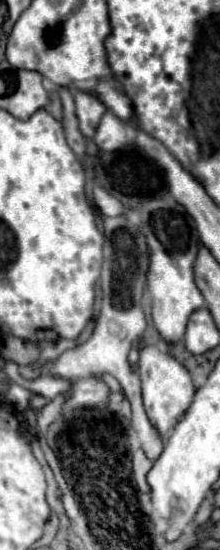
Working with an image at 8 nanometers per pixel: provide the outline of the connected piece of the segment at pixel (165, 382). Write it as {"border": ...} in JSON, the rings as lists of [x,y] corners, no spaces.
{"border":[[[145,346],[139,352],[137,368],[139,368],[139,376],[141,376],[143,402],[145,402],[147,416],[159,428],[159,432],[165,434],[169,428],[173,428],[177,424],[177,420],[181,418],[181,414],[189,408],[189,404],[193,400],[195,388],[193,388],[191,376],[181,362],[177,362],[169,354],[161,352],[157,346]]]}

